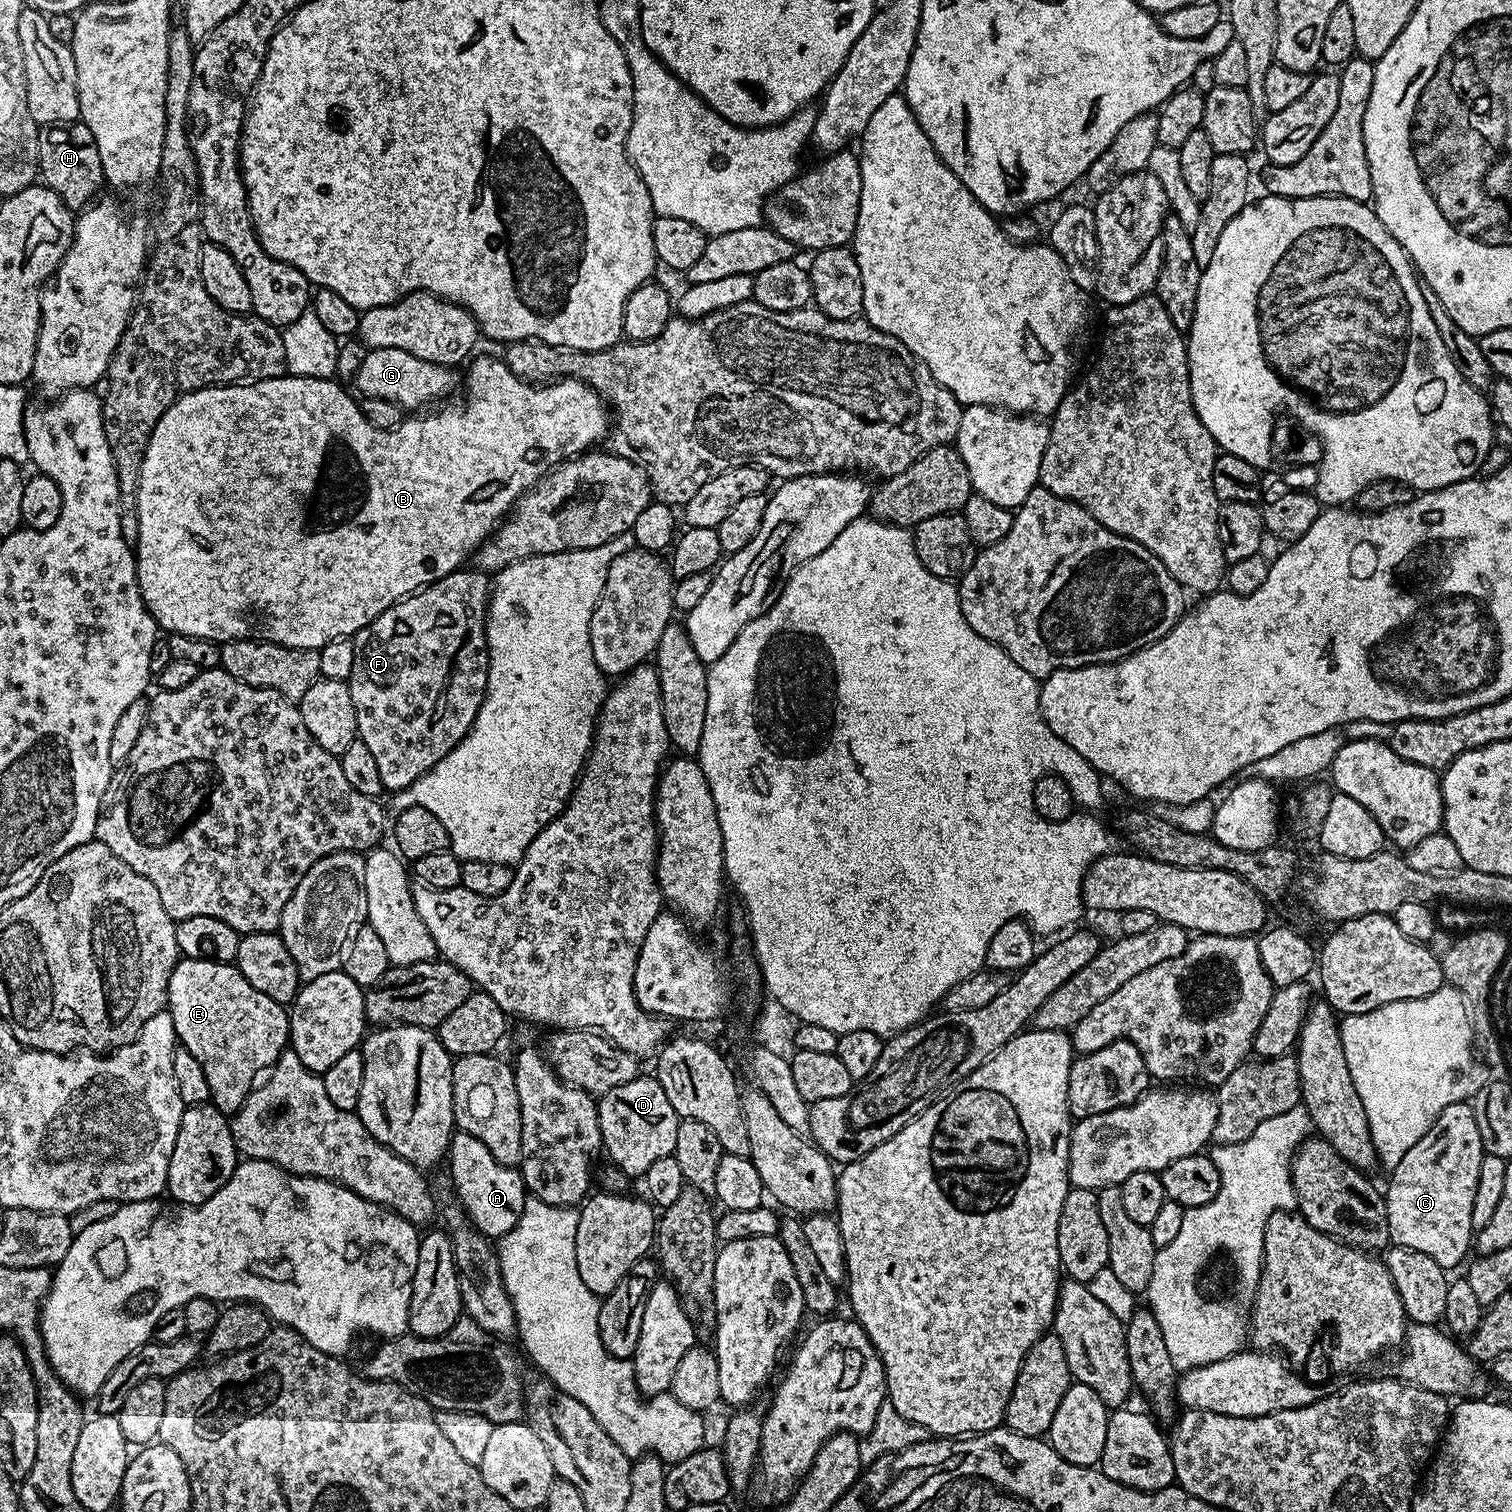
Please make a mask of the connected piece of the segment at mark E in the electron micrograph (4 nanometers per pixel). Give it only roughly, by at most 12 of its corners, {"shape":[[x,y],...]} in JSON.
{"shape":[[181,959],[167,1012],[234,1114],[289,1047],[235,963]]}

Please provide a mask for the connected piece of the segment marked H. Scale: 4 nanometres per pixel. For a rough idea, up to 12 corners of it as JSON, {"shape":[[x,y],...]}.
{"shape":[[82,122],[44,126],[39,179],[83,210],[105,187]]}

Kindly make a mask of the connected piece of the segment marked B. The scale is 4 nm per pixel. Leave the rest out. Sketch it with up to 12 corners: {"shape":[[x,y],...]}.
{"shape":[[477,355],[370,426],[329,378],[158,418],[165,633],[322,649],[457,571],[610,412]]}

